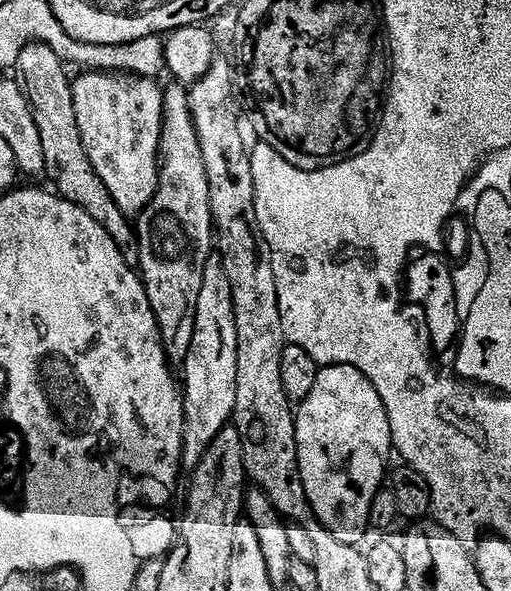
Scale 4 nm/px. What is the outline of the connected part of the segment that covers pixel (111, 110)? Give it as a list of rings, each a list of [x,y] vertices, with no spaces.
[[[83,73],[71,85],[77,129],[85,153],[97,177],[101,177],[113,201],[125,213],[142,211],[155,195],[163,142],[163,91],[157,84],[154,78],[128,77],[120,73]]]

